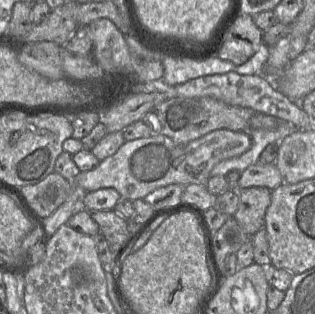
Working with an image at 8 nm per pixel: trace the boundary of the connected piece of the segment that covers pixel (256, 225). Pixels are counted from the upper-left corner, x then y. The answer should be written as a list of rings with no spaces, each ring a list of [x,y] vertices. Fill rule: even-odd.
[[[248,187],[239,190],[239,205],[233,215],[249,237],[264,228],[265,213],[271,203],[271,190],[265,187]]]

